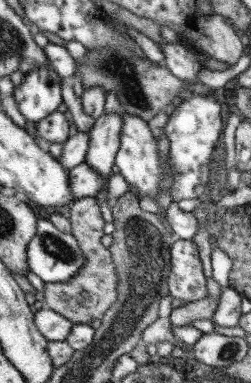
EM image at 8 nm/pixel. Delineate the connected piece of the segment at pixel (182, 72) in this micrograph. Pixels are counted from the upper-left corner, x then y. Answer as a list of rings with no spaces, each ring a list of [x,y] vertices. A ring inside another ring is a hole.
[[[179,42],[165,43],[157,45],[163,54],[161,65],[167,69],[173,76],[181,80],[183,84],[195,84],[197,81],[197,72],[201,69],[201,64],[197,63],[195,58],[182,47]]]

